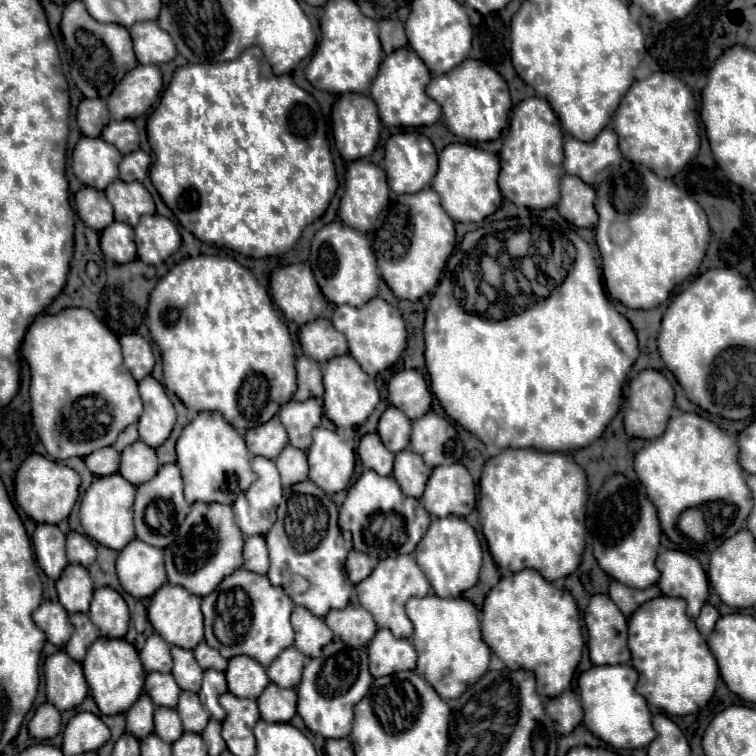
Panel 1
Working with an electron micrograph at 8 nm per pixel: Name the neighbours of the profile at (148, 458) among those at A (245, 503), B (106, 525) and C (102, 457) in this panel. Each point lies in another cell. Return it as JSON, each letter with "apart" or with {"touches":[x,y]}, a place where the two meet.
{"A":"apart","B":{"touches":[126,479]},"C":{"touches":[119,461]}}

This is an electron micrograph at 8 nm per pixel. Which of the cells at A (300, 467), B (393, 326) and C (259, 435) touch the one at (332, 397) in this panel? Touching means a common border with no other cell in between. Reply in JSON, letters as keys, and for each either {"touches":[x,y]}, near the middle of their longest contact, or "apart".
{"A":"apart","B":{"touches":[360,366]},"C":"apart"}

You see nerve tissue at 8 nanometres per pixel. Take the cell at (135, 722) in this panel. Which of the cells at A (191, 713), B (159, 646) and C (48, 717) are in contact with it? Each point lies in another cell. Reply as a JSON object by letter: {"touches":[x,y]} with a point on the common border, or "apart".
{"A":"apart","B":"apart","C":"apart"}

